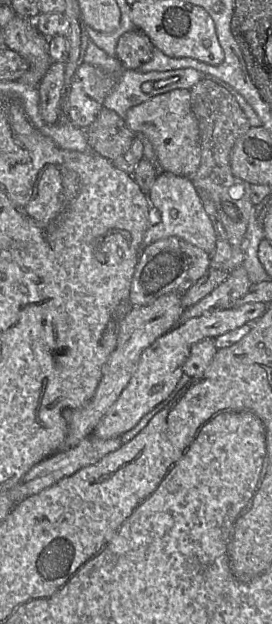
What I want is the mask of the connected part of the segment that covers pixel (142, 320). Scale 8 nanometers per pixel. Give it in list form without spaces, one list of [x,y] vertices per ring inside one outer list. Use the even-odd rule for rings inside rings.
[[[169,293],[160,296],[148,305],[134,307],[121,321],[116,348],[103,366],[102,376],[93,397],[83,407],[65,409],[62,412],[67,422],[67,435],[59,451],[75,447],[93,433],[100,420],[130,382],[143,352],[159,337],[176,326],[185,310],[182,305],[182,294]]]

